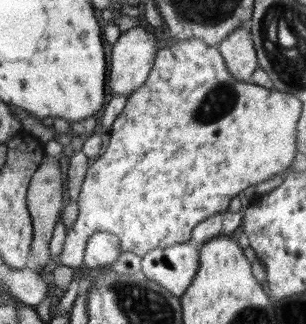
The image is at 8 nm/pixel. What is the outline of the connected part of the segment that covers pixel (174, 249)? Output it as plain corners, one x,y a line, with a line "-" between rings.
190,242
152,249
142,257
144,275
178,298
184,295
199,267
199,247

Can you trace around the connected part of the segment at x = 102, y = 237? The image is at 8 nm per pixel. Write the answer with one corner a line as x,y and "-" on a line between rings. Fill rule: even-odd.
104,231
94,232
86,243
83,264
91,271
100,267
110,267
121,253
120,240
115,234

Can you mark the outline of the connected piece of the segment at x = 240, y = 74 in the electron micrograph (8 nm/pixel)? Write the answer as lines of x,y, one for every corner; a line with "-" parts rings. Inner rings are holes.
248,25
234,29
230,35
217,44
217,47
230,75
236,79
248,81
259,66
257,52

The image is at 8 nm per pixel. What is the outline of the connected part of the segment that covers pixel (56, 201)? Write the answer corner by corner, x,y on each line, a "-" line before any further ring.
45,154
42,164
36,169
36,172
32,175
30,184
27,188
27,205
31,214
31,221
33,224
32,235
32,250
28,263
28,268
35,269
39,272
44,268
50,258
53,256
50,254
50,247
48,244
52,238
54,227
60,220
62,208
62,172
60,169
62,162
59,157
52,157

